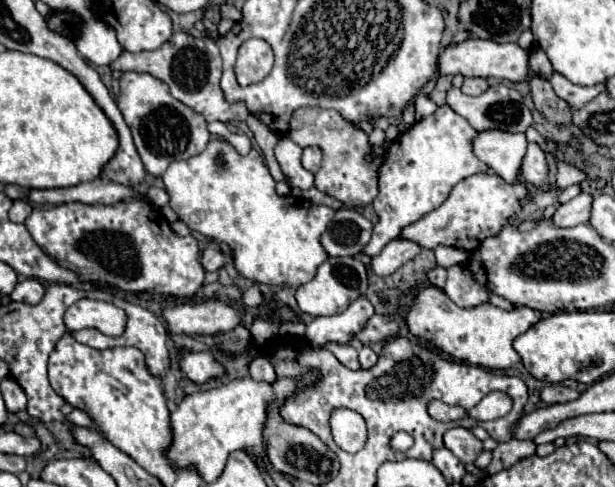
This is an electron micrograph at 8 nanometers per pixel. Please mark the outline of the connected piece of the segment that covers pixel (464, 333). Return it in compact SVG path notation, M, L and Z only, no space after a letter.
M418 282L418 296L408 308L406 326L416 338L422 338L436 348L448 352L454 360L462 360L488 370L508 370L520 362L518 352L514 352L512 342L534 326L542 314L532 308L512 308L502 310L492 304L480 304L474 308L456 306L448 294L430 282Z

